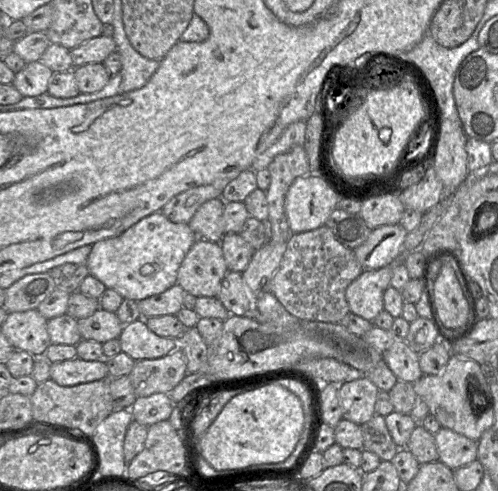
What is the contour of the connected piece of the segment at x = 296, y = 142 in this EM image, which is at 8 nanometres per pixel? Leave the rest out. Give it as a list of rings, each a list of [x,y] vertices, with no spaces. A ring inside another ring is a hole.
[[[297,121],[290,124],[279,136],[279,138],[262,154],[260,154],[251,165],[255,172],[267,169],[273,159],[291,150],[295,146],[303,146],[305,142],[306,121]]]

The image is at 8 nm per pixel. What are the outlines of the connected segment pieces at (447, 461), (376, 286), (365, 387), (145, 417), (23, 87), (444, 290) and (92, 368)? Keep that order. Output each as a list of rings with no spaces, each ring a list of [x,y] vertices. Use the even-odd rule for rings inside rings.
[[[448,428],[434,434],[438,461],[452,470],[470,464],[477,459],[478,443]]]
[[[393,265],[364,270],[347,287],[345,297],[350,312],[373,321],[384,310],[384,292],[390,286]]]
[[[365,375],[338,385],[340,408],[344,419],[362,425],[375,415],[379,389]]]
[[[155,393],[137,397],[130,410],[133,420],[144,426],[168,420],[174,409],[174,402],[167,393]]]
[[[33,61],[15,74],[12,85],[23,97],[39,96],[47,92],[52,74],[53,71],[40,61]]]
[[[444,263],[433,285],[439,323],[454,333],[469,322],[469,309],[454,265]]]
[[[75,358],[51,364],[50,379],[61,386],[74,386],[106,379],[109,369],[106,359],[87,361]]]

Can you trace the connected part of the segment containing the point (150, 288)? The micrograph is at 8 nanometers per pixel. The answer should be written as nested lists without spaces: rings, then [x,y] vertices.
[[[155,212],[119,236],[93,244],[85,264],[106,288],[115,290],[124,299],[140,301],[177,284],[179,267],[197,239],[188,224],[172,222],[162,212]]]

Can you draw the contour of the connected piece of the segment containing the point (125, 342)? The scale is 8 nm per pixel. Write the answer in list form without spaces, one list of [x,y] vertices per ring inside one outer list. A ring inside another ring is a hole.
[[[145,319],[124,325],[119,336],[121,350],[135,361],[164,357],[179,348],[179,341],[152,332]]]

